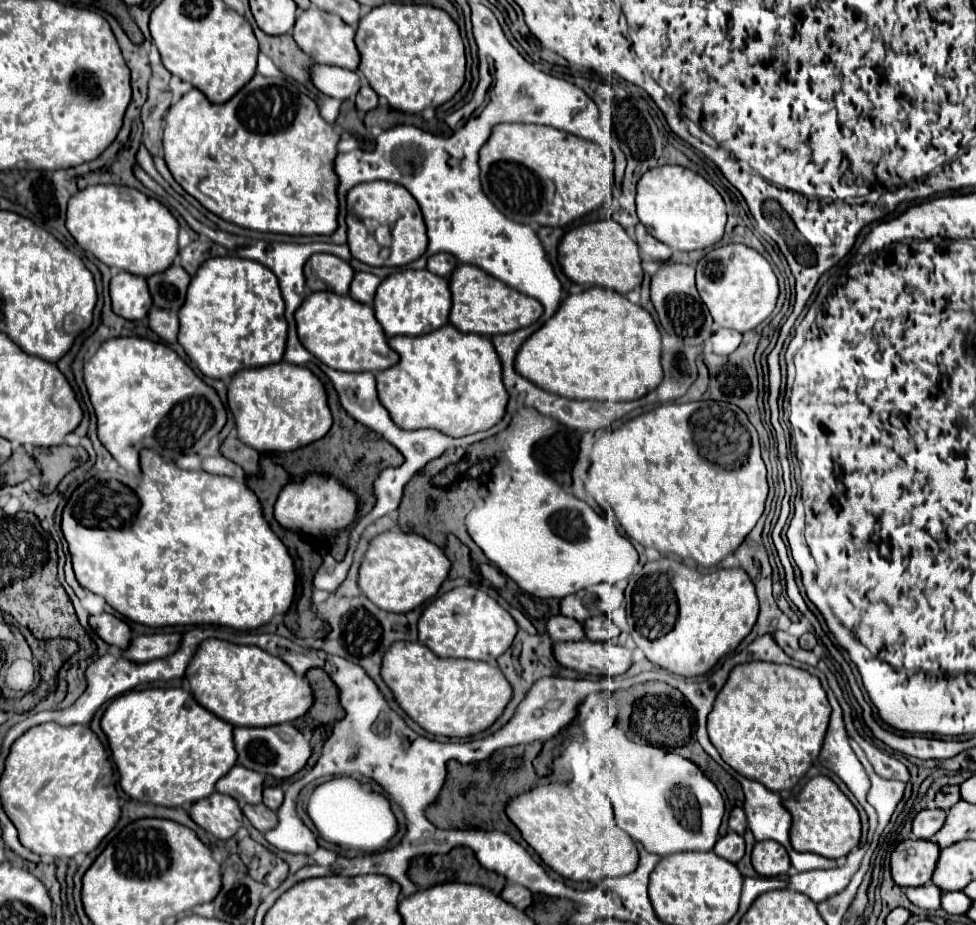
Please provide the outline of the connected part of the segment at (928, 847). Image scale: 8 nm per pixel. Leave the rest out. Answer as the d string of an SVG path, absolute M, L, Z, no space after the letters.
M907 839L891 855L891 875L901 887L919 887L931 881L939 859L939 845L927 839Z

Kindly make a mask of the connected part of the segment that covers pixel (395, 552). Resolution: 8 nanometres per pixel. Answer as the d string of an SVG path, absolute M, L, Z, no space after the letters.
M381 533L371 543L359 569L361 591L381 609L407 613L433 599L451 569L451 561L431 541L415 533Z

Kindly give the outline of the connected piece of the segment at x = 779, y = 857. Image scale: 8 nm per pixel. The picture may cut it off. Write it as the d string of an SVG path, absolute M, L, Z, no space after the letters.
M761 841L755 843L751 853L751 863L755 871L763 877L777 877L789 871L791 861L785 847L777 841Z

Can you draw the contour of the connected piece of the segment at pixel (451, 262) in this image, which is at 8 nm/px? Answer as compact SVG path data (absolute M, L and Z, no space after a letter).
M437 253L437 255L433 255L429 259L427 269L431 273L437 273L439 277L449 277L457 265L459 265L459 261L457 261L455 255L451 255L451 253Z

